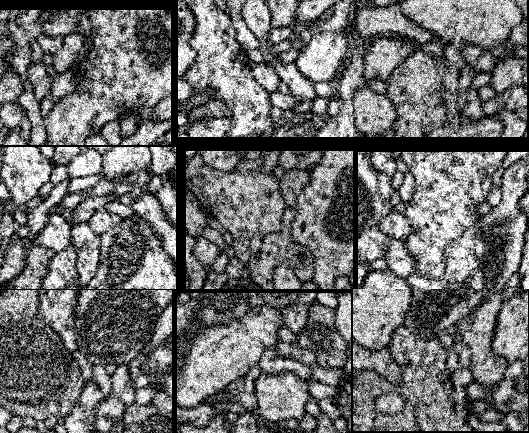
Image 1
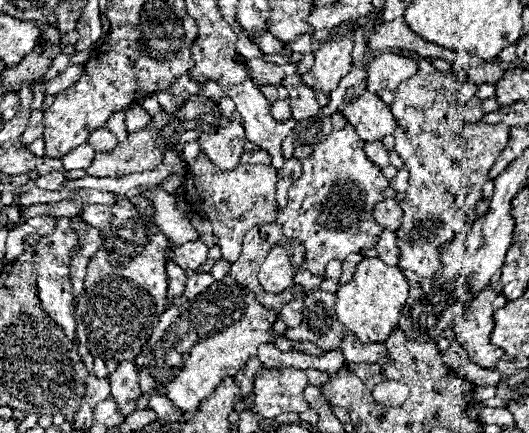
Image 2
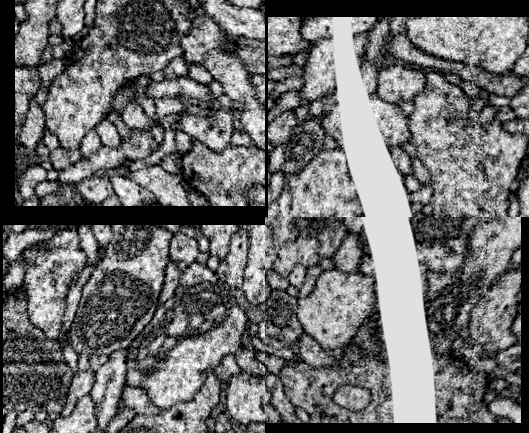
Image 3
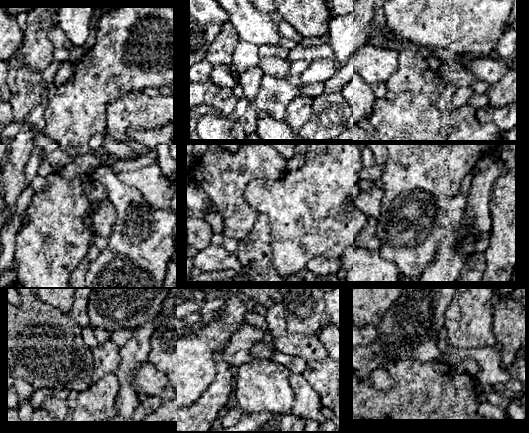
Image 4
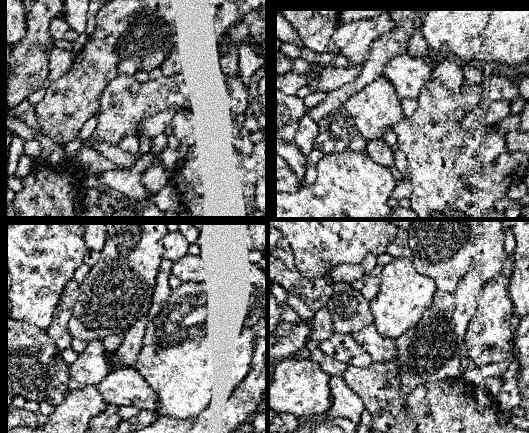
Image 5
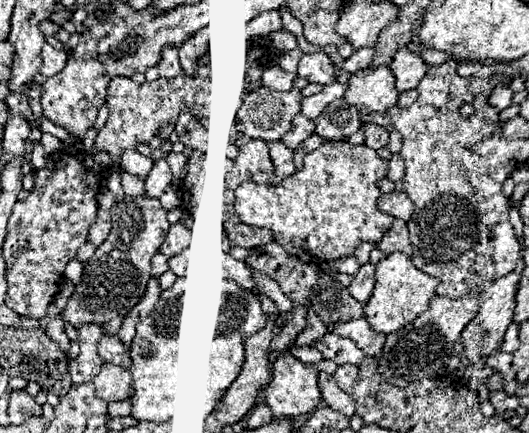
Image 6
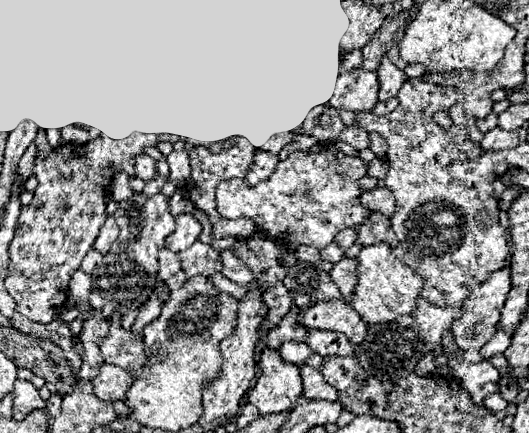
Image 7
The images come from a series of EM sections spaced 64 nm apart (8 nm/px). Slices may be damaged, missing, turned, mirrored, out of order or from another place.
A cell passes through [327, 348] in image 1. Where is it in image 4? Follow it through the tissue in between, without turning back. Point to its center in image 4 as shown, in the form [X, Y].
[305, 302]

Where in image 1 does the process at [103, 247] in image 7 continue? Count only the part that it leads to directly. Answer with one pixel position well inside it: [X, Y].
[102, 222]

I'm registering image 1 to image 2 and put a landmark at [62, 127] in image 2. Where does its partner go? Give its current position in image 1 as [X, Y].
[63, 139]

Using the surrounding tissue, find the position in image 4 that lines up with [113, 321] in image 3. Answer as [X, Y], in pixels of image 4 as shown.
[129, 303]

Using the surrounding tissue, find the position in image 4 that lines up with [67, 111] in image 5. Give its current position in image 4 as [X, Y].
[77, 117]

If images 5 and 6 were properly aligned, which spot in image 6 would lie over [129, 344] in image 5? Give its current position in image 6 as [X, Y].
[122, 340]

